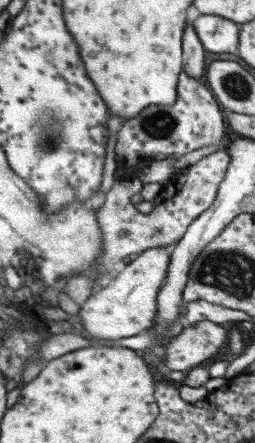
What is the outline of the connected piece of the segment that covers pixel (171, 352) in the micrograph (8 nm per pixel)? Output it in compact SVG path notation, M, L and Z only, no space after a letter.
M202 320L193 323L191 326L184 324L182 331L177 336L173 336L165 344L164 354L162 354L162 363L169 371L181 371L186 373L187 370L200 366L202 361L210 359L216 349L221 345L225 345L228 339L228 326L220 326L220 324Z

